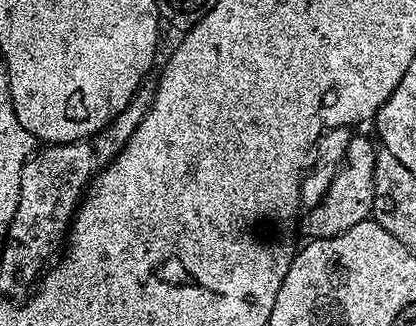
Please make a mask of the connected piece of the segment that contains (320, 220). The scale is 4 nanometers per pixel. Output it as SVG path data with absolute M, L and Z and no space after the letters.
M351 134L346 159L339 167L337 174L329 176L327 183L330 184L327 185L322 200L307 215L305 212L301 216L300 231L301 234L302 231L306 234L307 240L336 237L352 229L352 225L360 225L360 221L371 218L374 200L374 170L379 152L374 151L375 140L371 136L370 139L366 135Z

